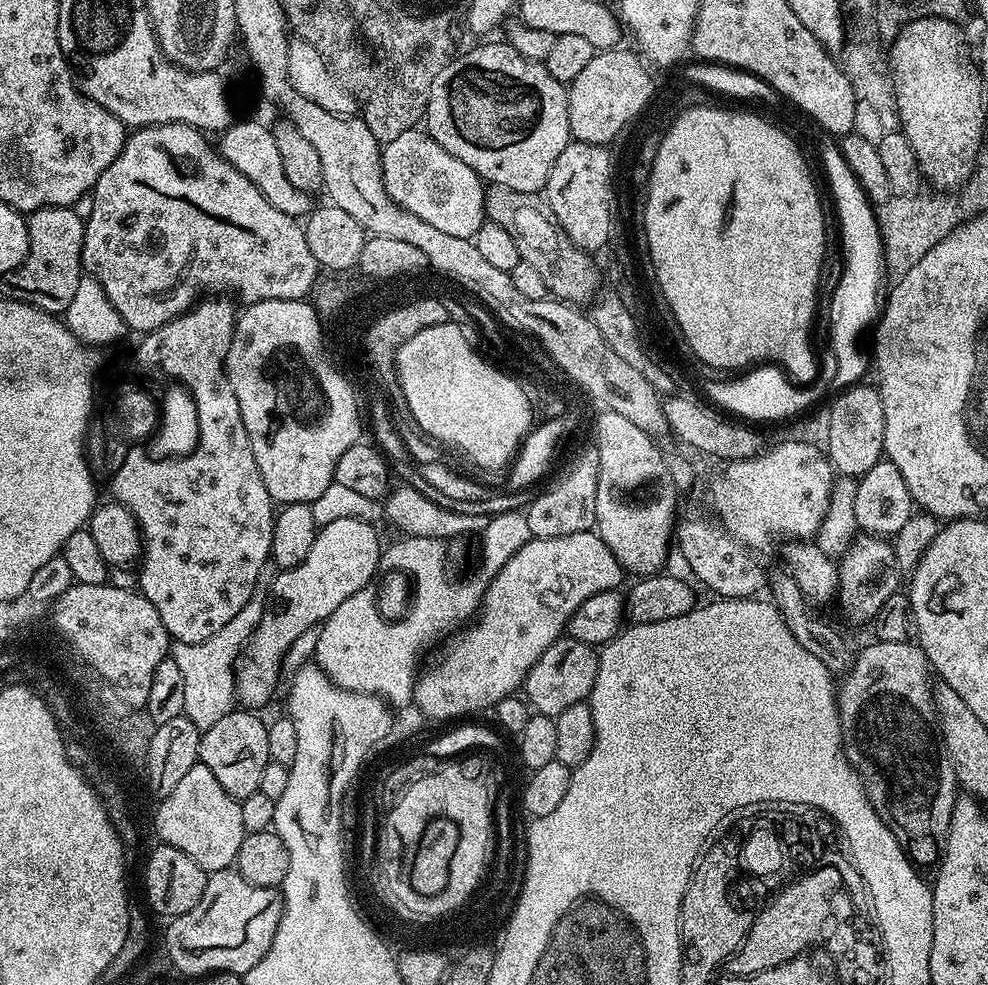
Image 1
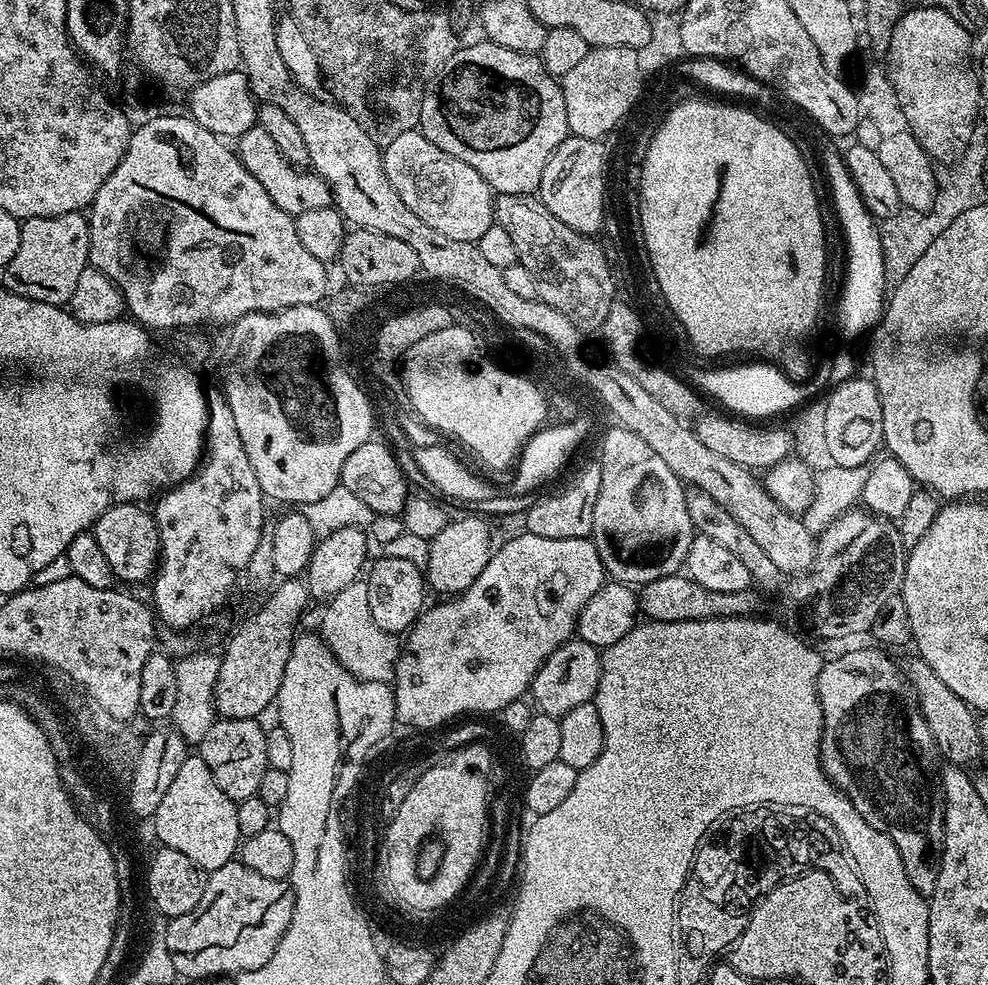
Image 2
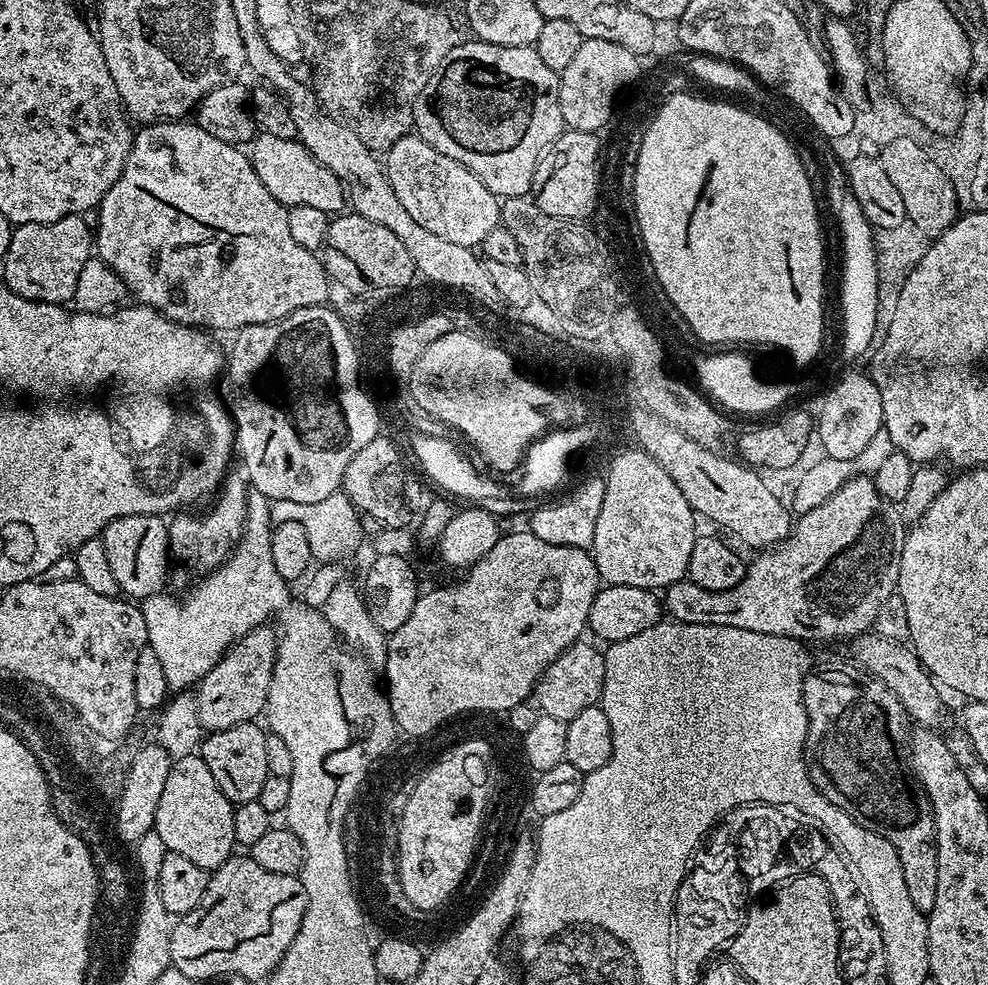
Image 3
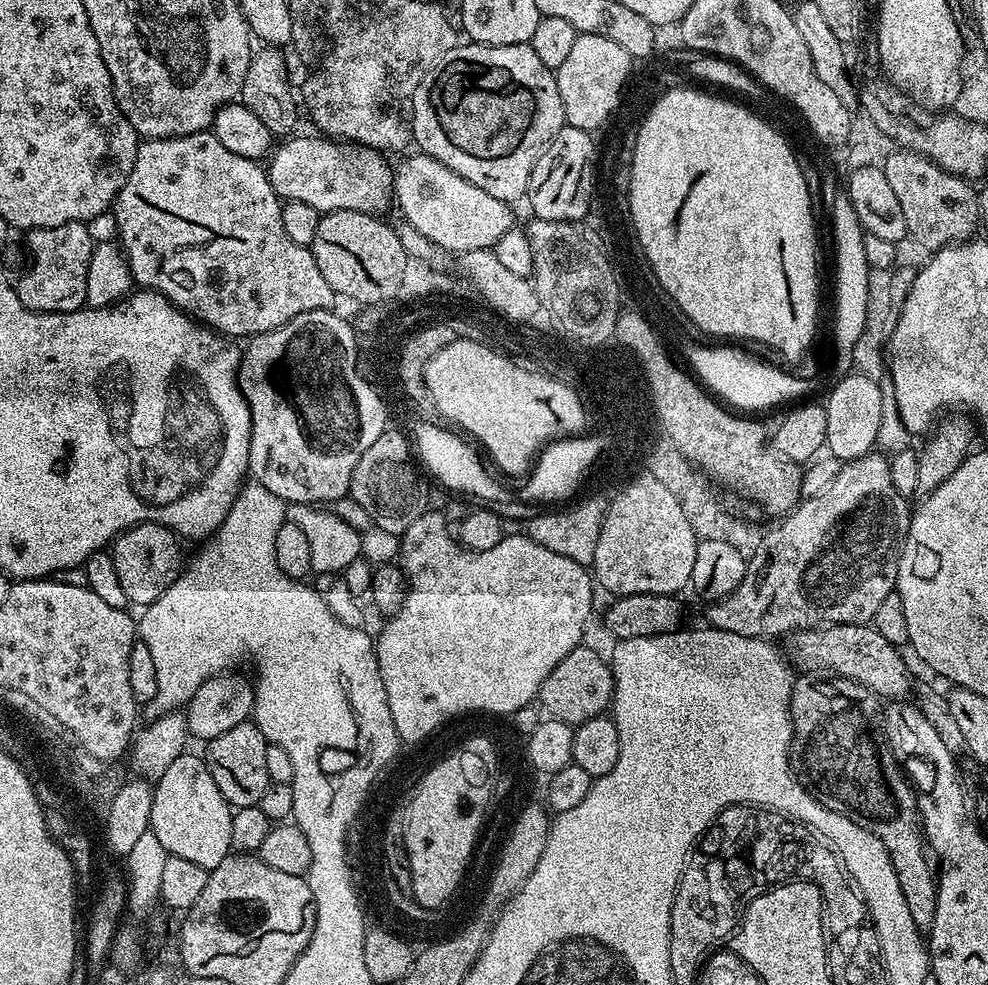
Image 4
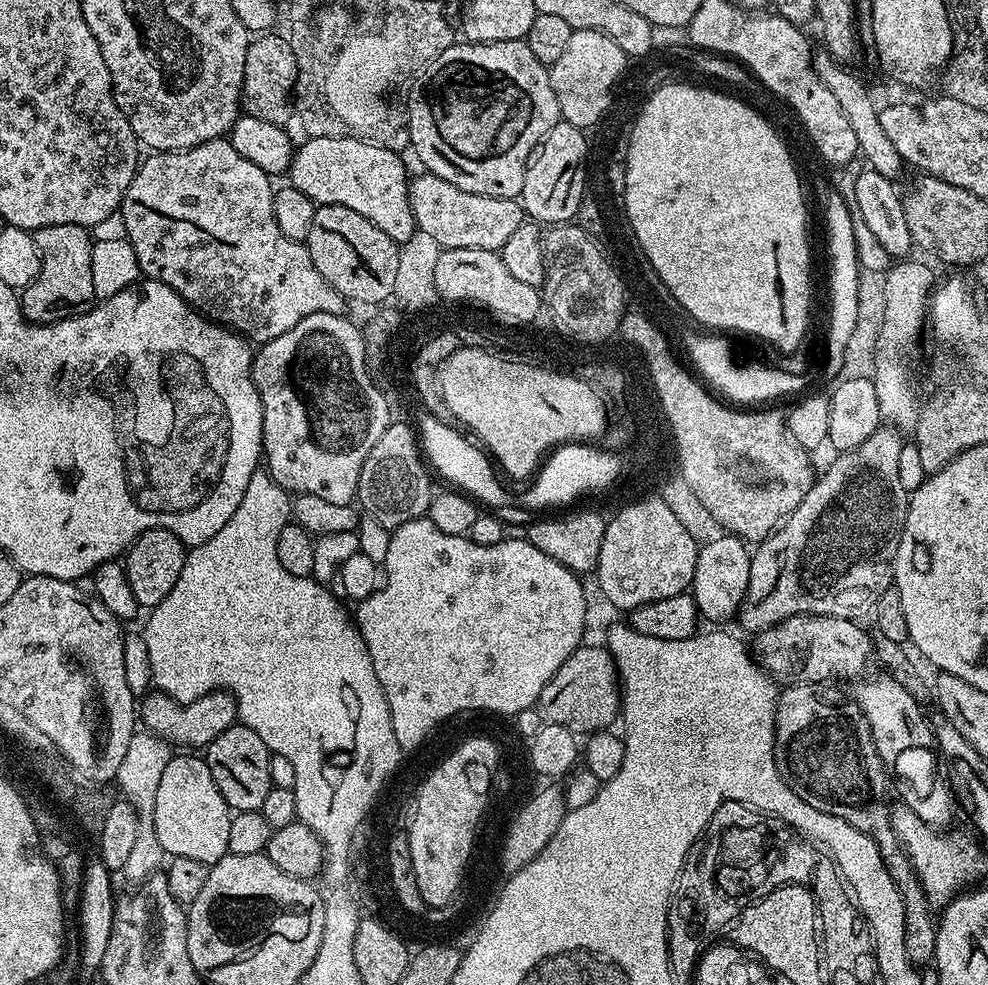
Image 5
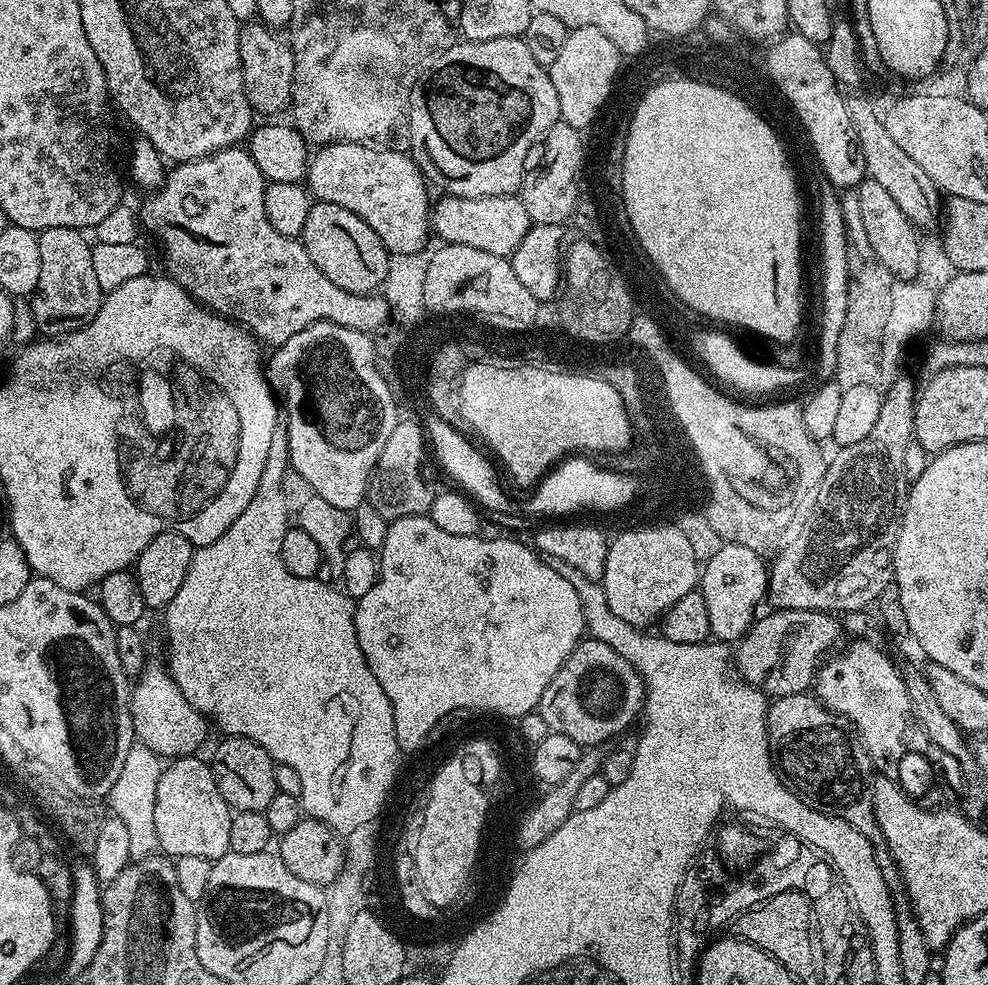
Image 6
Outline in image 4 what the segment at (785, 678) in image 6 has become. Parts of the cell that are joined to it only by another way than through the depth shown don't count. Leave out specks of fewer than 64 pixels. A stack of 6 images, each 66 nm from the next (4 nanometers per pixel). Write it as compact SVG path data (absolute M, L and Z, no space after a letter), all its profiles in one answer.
M829 624L822 628L801 628L783 641L782 648L793 669L804 674L831 674L836 678L854 680L884 698L904 698L914 688L908 664L900 657L901 649L886 642L886 638L882 638L882 634L878 634L878 630L868 624Z

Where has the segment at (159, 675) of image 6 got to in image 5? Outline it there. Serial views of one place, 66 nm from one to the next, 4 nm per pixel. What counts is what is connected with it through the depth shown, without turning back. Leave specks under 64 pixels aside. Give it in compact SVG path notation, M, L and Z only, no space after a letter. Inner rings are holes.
M156 690L143 697L138 708L138 716L143 727L154 736L160 736L165 742L179 746L189 744L189 749L204 750L222 730L237 723L236 700L226 691L211 692L210 695L195 700L189 704L178 706L175 700L165 696L163 692ZM153 695L153 696L152 696ZM200 748L200 749L196 749Z

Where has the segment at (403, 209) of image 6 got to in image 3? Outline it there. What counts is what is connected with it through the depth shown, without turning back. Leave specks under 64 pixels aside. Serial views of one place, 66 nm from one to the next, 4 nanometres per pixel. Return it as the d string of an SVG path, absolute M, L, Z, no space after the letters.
M260 132L250 145L250 159L262 186L278 198L278 202L288 208L294 206L314 206L329 214L340 214L346 208L344 184L322 162L318 162L306 150L299 139L283 140L274 134Z

